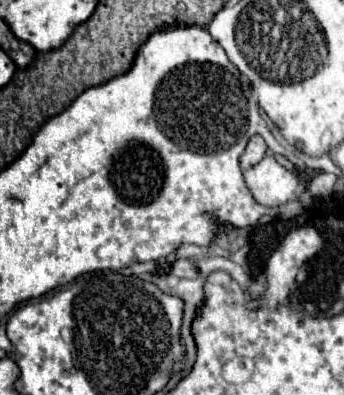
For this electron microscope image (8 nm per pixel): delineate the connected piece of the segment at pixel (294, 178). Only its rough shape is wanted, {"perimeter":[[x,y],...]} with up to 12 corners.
{"perimeter":[[272,154],[246,170],[254,200],[270,208],[298,200],[300,176]]}

